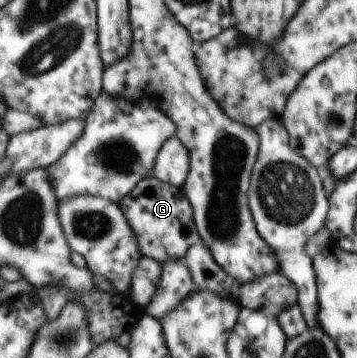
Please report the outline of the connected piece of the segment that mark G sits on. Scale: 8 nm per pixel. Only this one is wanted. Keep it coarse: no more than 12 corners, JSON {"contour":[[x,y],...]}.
{"contour":[[148,176],[118,206],[161,265],[202,242],[181,187]]}

